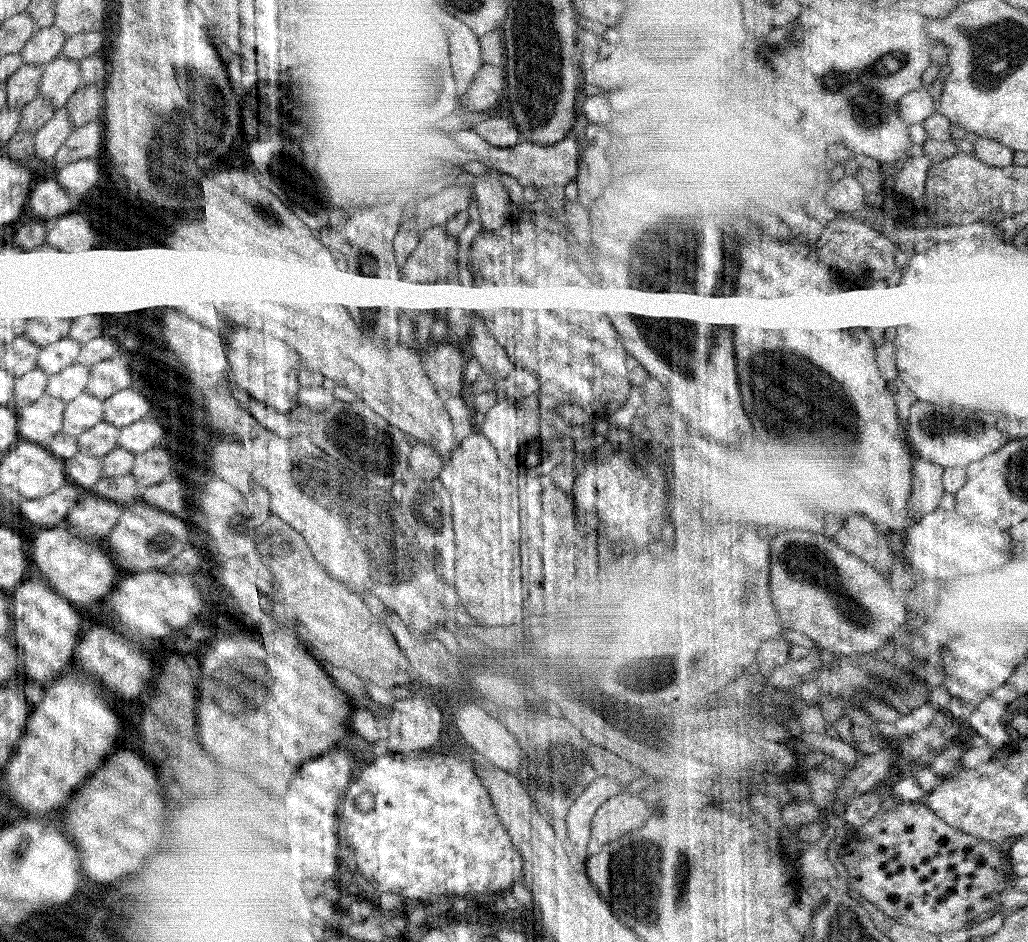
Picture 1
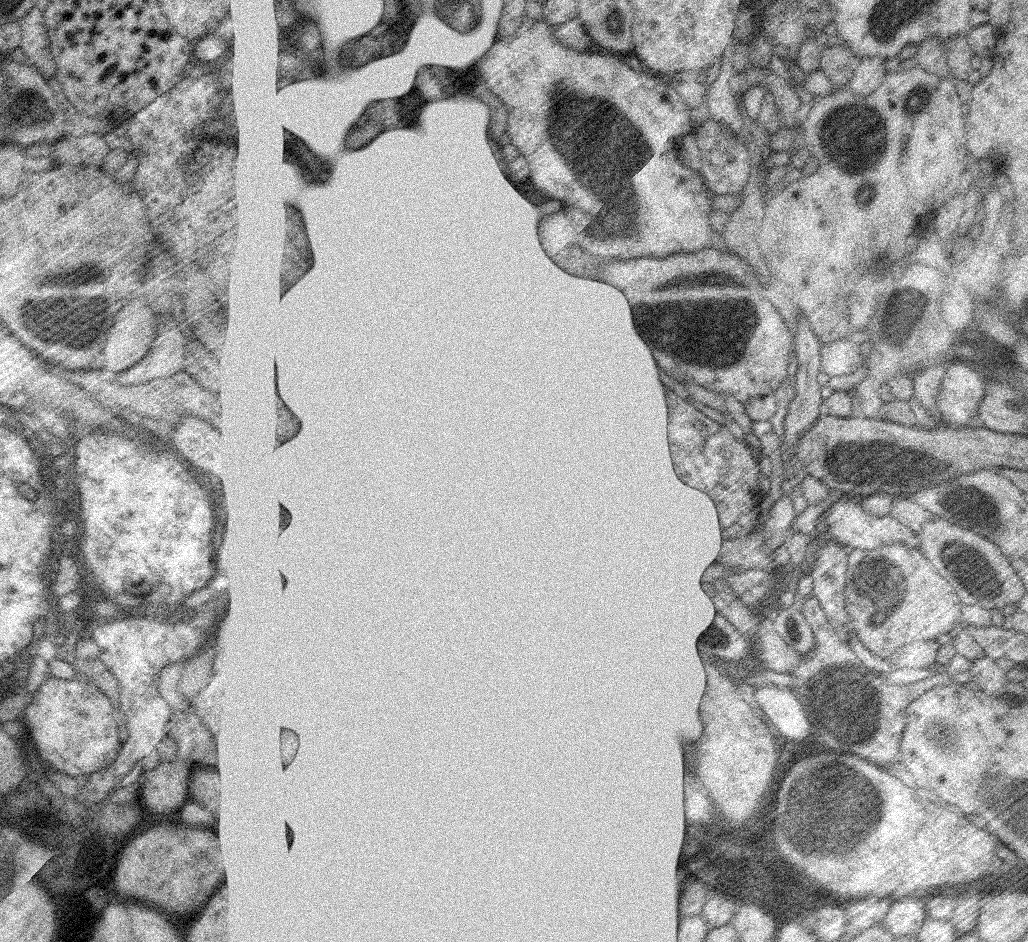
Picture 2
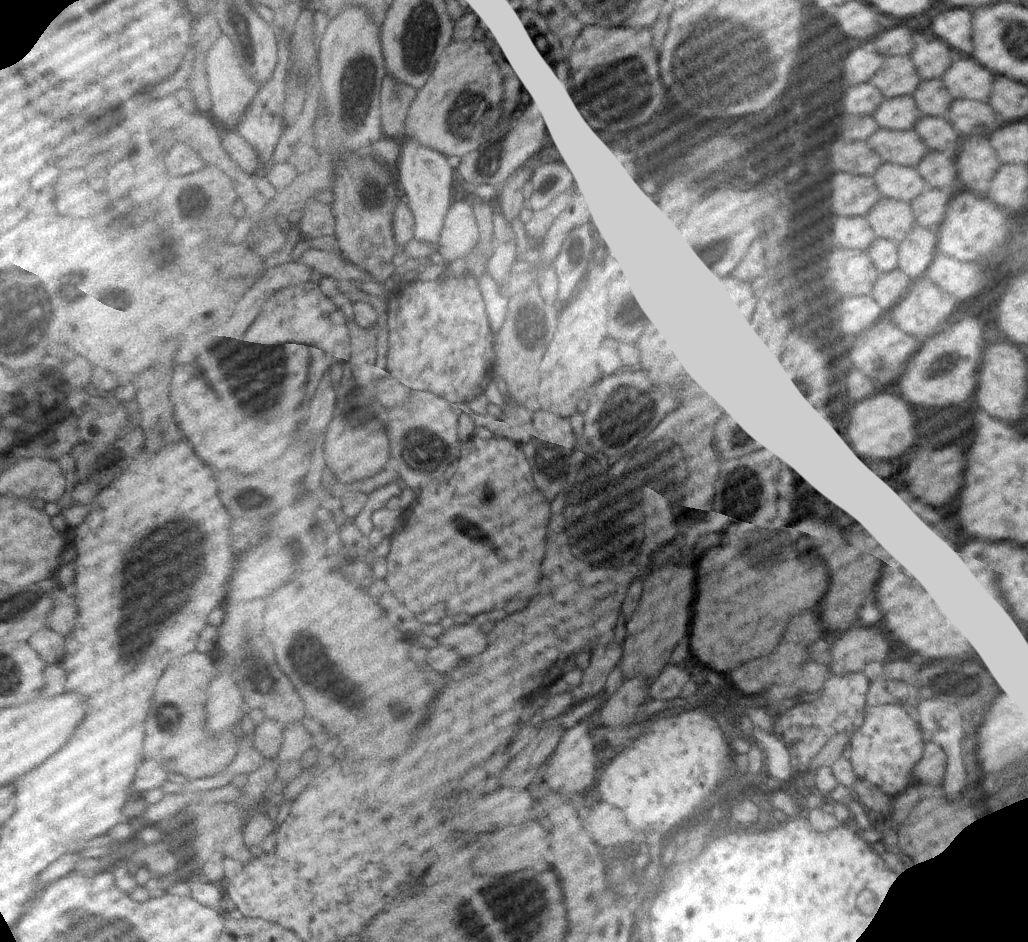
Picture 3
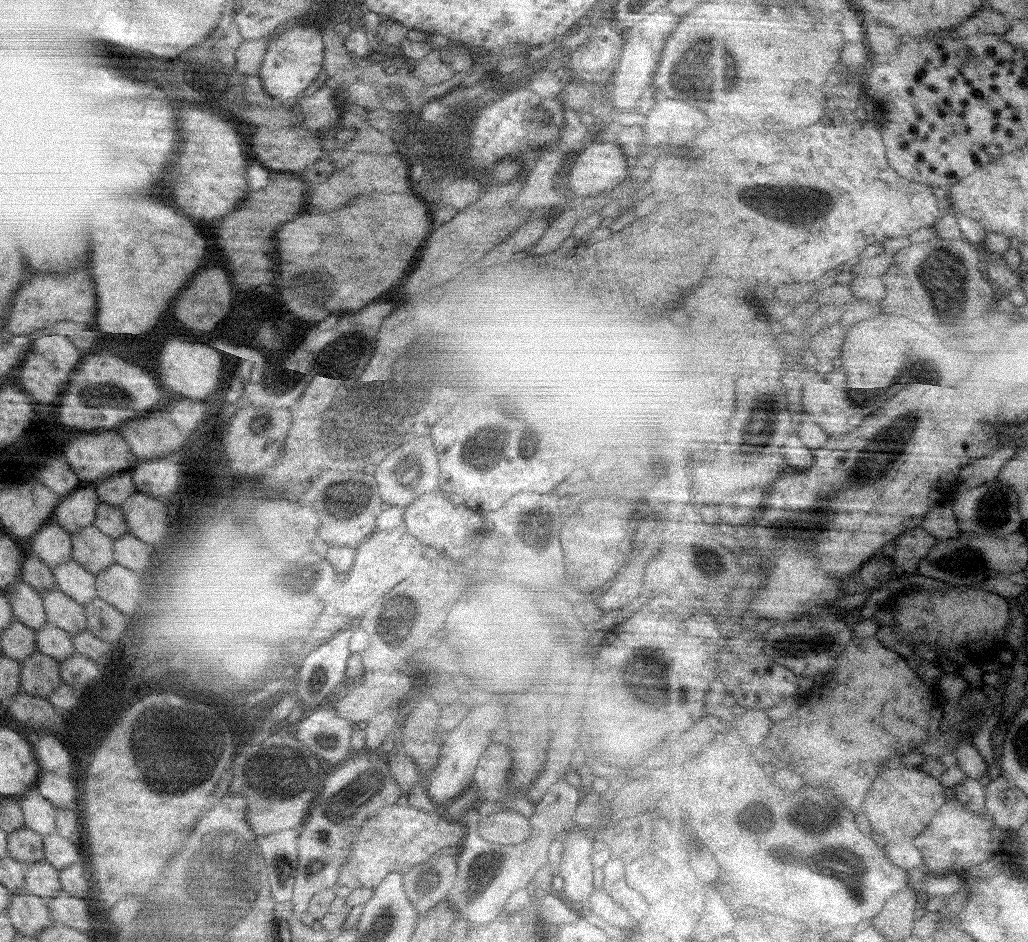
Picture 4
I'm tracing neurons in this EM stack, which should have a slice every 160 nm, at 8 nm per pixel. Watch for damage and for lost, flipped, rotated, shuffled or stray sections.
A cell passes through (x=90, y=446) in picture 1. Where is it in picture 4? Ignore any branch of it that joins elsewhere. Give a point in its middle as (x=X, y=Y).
(x=91, y=551)

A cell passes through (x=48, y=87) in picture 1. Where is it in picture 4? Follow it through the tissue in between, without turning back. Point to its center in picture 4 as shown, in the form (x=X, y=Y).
(x=40, y=881)

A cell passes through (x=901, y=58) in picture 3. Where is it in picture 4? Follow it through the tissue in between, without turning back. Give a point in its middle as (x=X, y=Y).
(x=38, y=676)

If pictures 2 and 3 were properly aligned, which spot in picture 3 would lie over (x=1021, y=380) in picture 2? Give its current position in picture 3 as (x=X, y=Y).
(x=223, y=66)

